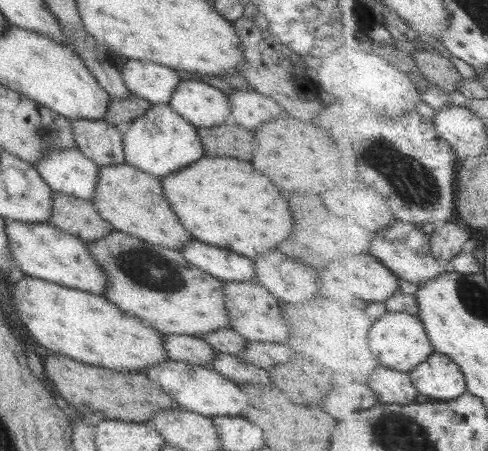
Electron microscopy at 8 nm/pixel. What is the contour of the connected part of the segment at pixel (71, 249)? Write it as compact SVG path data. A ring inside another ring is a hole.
M11 219L4 220L4 233L12 266L16 266L23 274L102 296L107 286L102 266L91 258L85 242L80 238L49 223L24 223Z

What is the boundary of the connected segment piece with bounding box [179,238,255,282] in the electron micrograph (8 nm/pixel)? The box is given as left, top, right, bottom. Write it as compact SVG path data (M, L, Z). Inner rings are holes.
M191 238L179 251L191 266L200 268L221 282L255 281L252 260L228 248L219 248Z

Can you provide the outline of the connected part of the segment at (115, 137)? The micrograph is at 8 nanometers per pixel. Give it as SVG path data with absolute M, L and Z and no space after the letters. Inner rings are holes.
M68 119L76 150L96 165L116 165L124 162L121 135L103 119Z

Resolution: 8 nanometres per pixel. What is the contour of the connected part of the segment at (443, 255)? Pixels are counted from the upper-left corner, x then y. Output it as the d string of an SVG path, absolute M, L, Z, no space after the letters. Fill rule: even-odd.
M444 223L436 225L430 240L434 256L448 264L461 252L470 247L471 234L463 223Z

